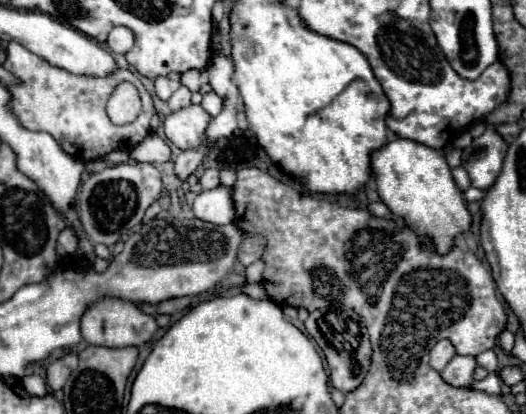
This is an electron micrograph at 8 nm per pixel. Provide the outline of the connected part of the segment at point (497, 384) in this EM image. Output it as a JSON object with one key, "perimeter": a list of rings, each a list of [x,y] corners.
{"perimeter":[[[490,373],[486,379],[482,379],[482,381],[474,381],[472,387],[478,389],[478,391],[486,391],[486,393],[490,393],[490,395],[500,395],[502,381],[500,381],[498,373]]]}

